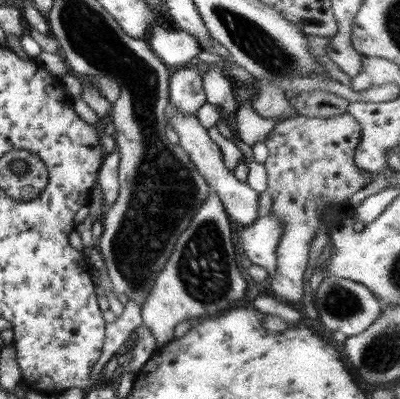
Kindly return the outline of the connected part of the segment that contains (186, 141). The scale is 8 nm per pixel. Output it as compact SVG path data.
M170 107L166 121L168 124L172 124L172 128L179 136L180 147L188 153L188 157L192 159L200 175L206 179L206 183L208 183L211 190L220 196L226 213L234 219L233 221L240 223L244 227L252 225L260 215L260 209L258 208L259 194L252 187L249 187L247 183L241 183L236 178L235 173L226 167L222 151L210 138L208 130L200 125L194 115L182 115L174 107Z

